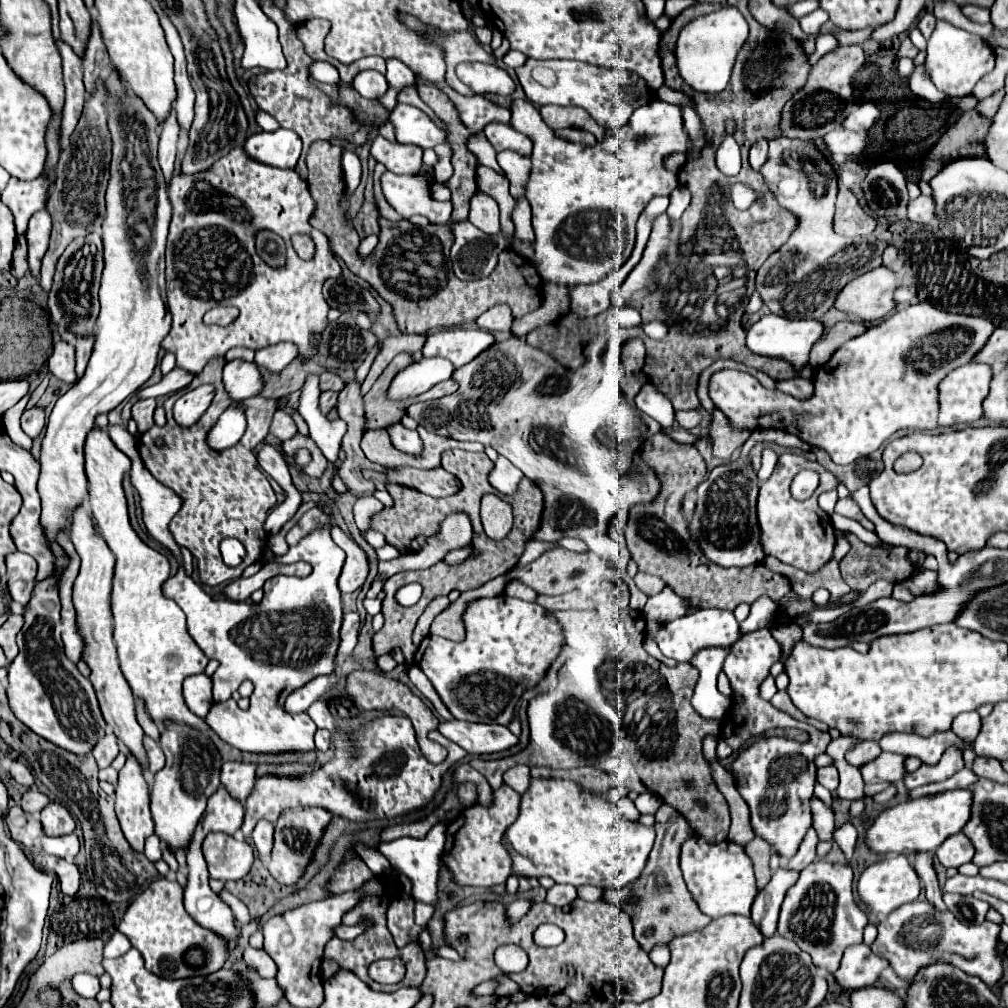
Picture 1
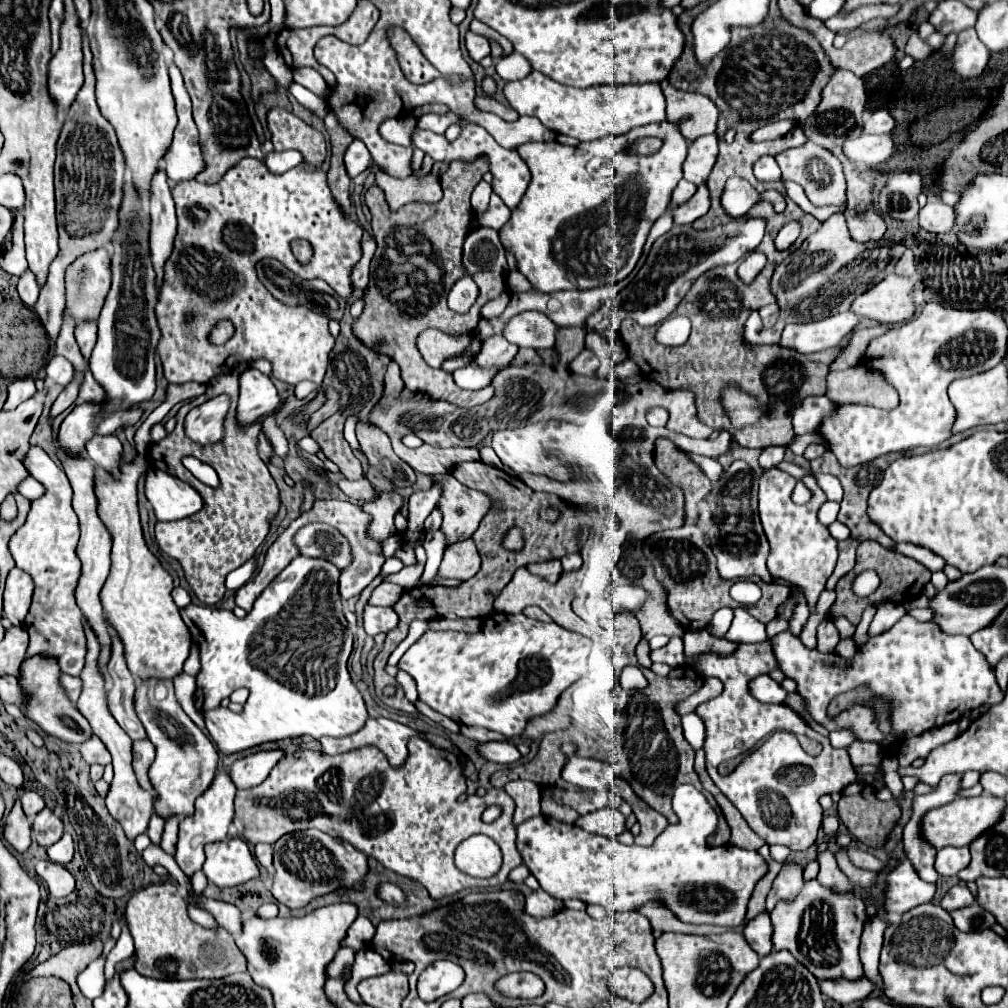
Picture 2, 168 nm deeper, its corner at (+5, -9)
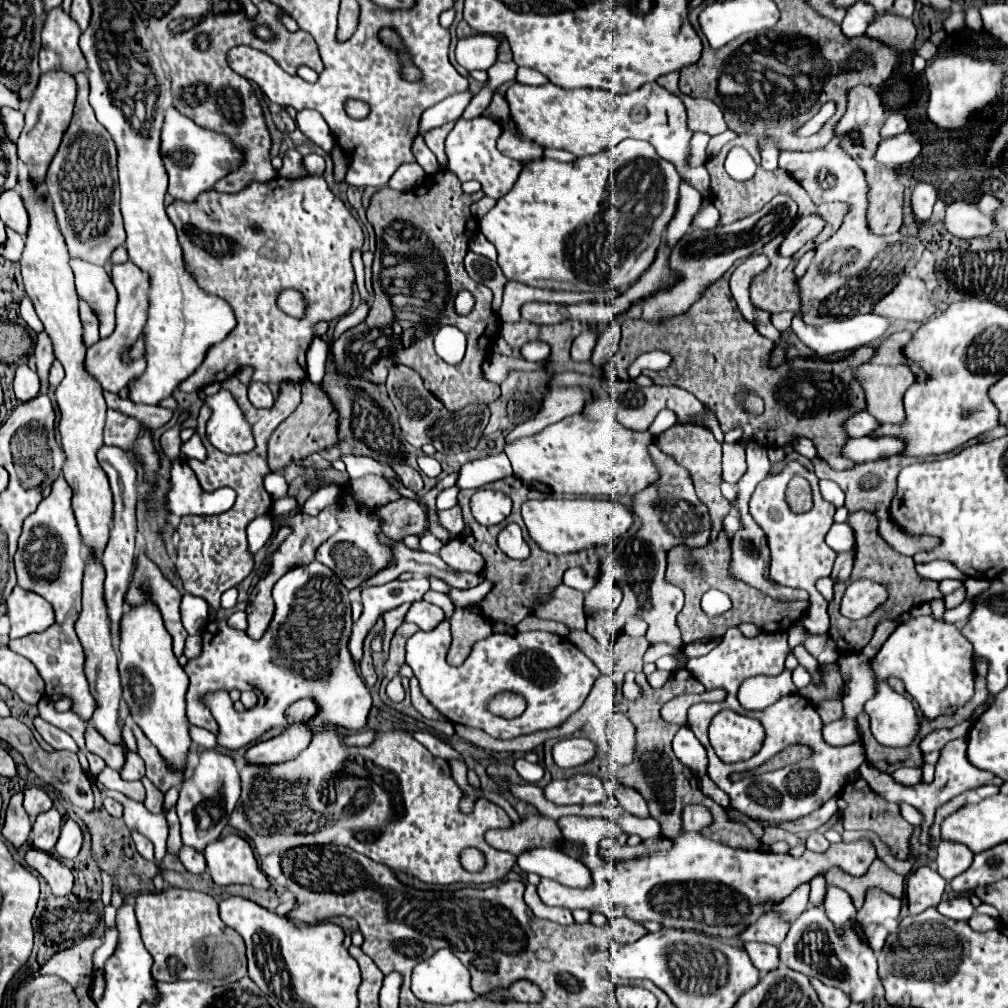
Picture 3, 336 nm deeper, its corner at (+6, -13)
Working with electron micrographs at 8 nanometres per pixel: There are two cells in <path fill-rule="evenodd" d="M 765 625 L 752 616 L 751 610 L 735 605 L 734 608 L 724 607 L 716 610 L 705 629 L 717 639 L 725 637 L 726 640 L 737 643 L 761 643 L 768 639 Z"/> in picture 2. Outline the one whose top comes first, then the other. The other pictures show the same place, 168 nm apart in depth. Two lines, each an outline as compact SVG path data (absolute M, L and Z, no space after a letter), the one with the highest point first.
M735 605L733 613L734 618L731 621L731 627L724 636L726 640L737 643L746 643L748 641L761 643L761 641L768 639L765 630L766 624L759 623L757 618L752 616L751 610Z
M720 608L715 611L705 629L708 631L708 634L712 634L712 637L722 639L731 627L731 621L733 621L733 618L733 608Z

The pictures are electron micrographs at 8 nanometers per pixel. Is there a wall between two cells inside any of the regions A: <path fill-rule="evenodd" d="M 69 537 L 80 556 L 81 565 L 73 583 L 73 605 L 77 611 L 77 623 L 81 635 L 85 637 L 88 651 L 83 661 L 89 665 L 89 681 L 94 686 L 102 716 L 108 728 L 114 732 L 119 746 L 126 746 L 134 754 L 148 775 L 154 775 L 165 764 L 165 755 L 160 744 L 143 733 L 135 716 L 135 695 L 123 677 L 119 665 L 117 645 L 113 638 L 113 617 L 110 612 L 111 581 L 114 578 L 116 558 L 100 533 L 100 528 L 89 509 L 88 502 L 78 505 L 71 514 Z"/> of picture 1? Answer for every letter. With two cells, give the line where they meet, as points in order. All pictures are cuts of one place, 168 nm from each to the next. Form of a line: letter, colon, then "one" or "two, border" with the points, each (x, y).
A: two, border (145, 735), (142, 738), (142, 745), (145, 751), (146, 768)

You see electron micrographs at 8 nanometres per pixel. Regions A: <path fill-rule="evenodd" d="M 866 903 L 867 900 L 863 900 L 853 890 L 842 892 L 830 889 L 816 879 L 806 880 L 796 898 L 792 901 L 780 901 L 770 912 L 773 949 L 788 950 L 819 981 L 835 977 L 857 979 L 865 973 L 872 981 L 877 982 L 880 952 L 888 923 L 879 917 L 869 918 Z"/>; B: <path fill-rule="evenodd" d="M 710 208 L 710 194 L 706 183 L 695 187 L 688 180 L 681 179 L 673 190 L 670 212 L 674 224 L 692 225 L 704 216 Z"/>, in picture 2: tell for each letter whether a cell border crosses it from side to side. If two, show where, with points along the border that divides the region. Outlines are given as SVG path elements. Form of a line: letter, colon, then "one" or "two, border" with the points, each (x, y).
A: two, border (869, 918), (864, 923), (858, 945), (859, 959), (864, 972)
B: two, border (697, 187), (684, 202), (670, 207)

